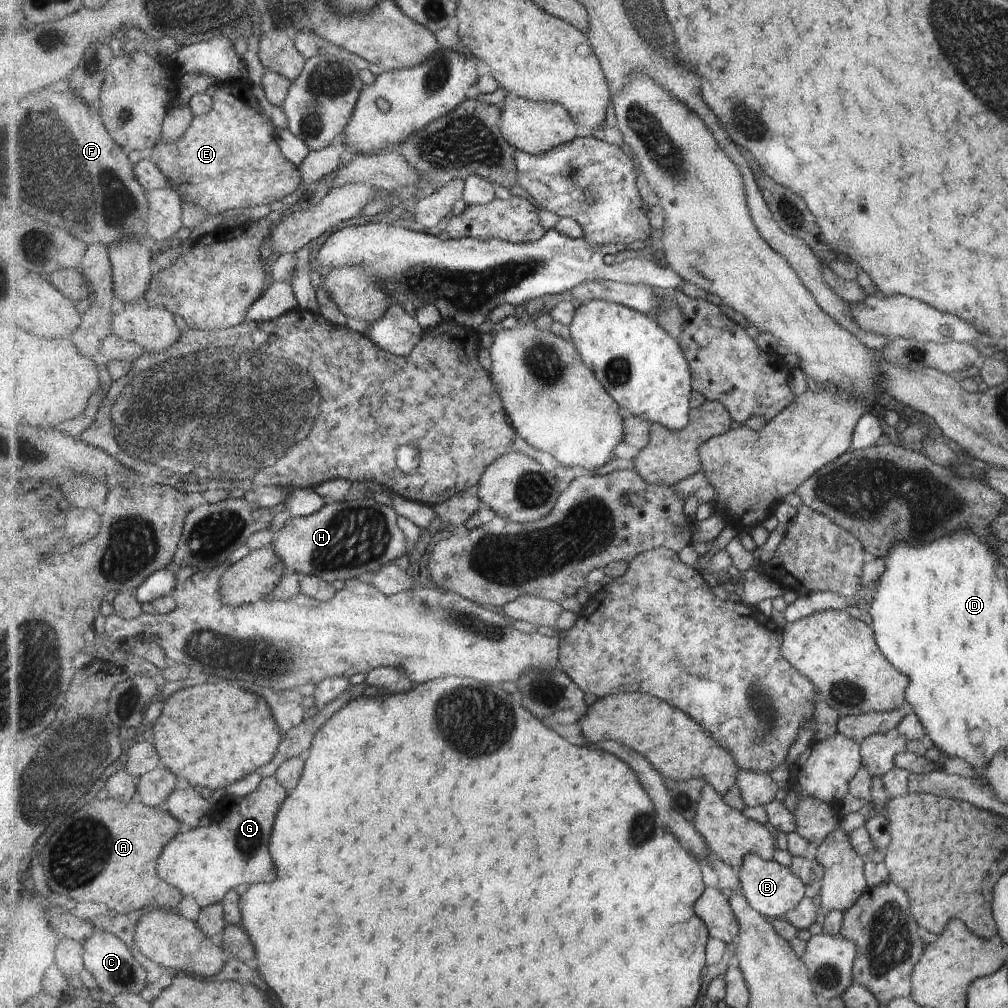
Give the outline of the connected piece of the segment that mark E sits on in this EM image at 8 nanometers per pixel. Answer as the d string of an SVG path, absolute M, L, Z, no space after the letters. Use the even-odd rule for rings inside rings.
M231 81L217 84L215 105L209 114L192 119L191 128L183 136L183 140L173 143L159 144L147 154L162 168L170 180L170 188L181 199L192 202L205 209L208 217L224 214L235 208L253 208L262 204L279 203L283 198L297 192L301 186L302 172L290 160L285 158L281 147L277 144L277 134L273 120L261 110L261 106L248 83Z

